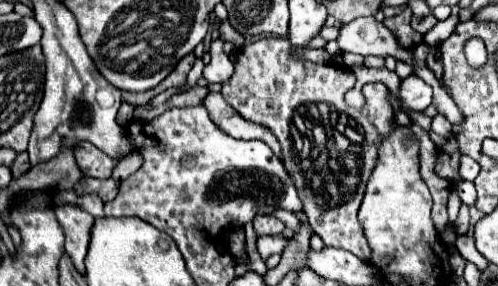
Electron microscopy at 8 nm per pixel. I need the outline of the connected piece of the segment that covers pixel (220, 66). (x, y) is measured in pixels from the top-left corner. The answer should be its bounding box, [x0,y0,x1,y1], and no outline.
[203,40,233,82]

